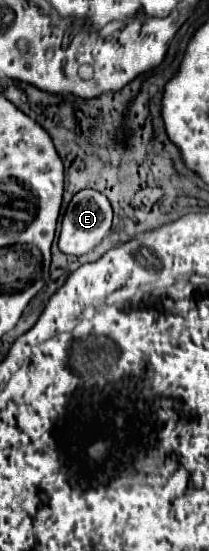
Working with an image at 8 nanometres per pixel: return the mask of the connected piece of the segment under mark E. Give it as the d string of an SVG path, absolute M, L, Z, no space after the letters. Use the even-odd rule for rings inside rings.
M84 189L72 197L72 201L66 209L66 215L62 219L58 247L66 255L76 255L76 257L86 255L108 235L110 227L112 227L112 207L110 207L108 199L94 189Z

